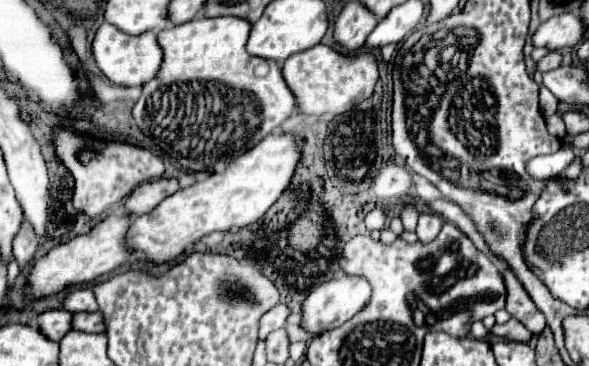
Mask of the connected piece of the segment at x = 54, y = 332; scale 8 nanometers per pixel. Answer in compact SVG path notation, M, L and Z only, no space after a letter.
M64 309L46 311L46 313L38 315L38 327L40 327L40 331L48 339L54 339L54 341L60 341L62 335L72 331L70 323L72 323L72 313L64 311Z

